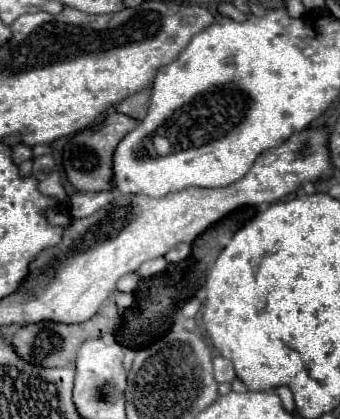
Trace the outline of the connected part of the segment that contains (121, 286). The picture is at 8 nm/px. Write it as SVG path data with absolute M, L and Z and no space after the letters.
M127 274L127 276L123 276L117 282L117 290L121 290L121 292L133 292L137 288L137 284L139 284L139 276L137 274Z

